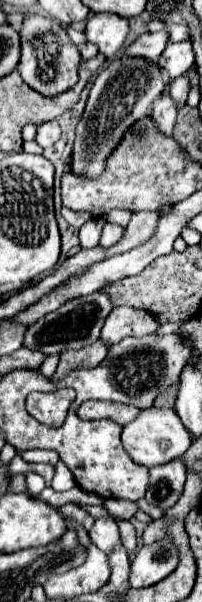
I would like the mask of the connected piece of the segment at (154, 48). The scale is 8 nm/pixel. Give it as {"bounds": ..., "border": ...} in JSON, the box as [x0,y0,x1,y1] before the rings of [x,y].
{"bounds":[125,30,167,62],"border":[[[167,30],[163,32],[153,32],[153,34],[143,34],[139,36],[127,50],[125,54],[131,58],[145,58],[149,62],[155,62],[159,54],[167,46]]]}

